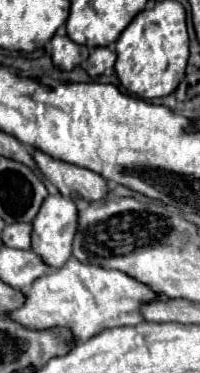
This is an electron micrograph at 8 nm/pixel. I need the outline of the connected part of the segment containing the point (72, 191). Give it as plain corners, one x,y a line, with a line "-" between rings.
39,149
33,151
33,159
43,177
53,183
63,197
99,201
107,195
107,183
95,171
53,159

